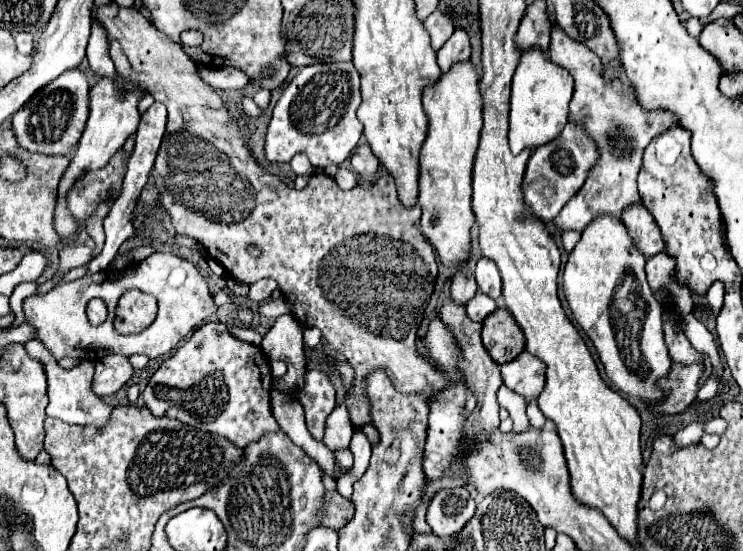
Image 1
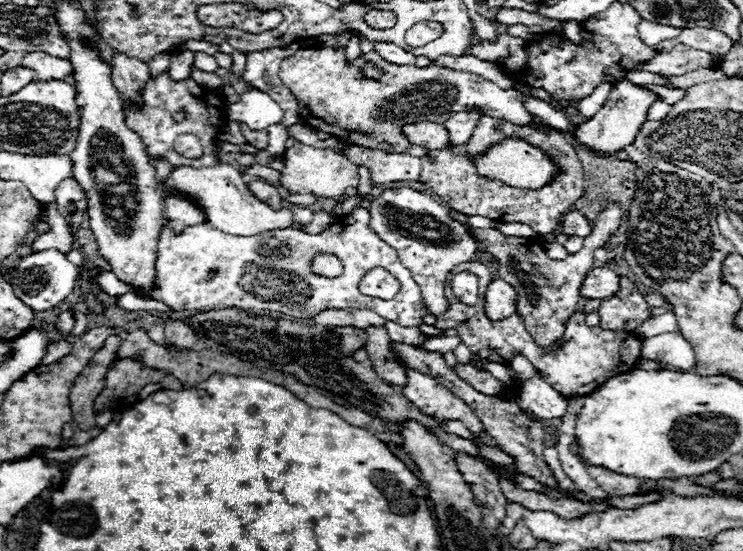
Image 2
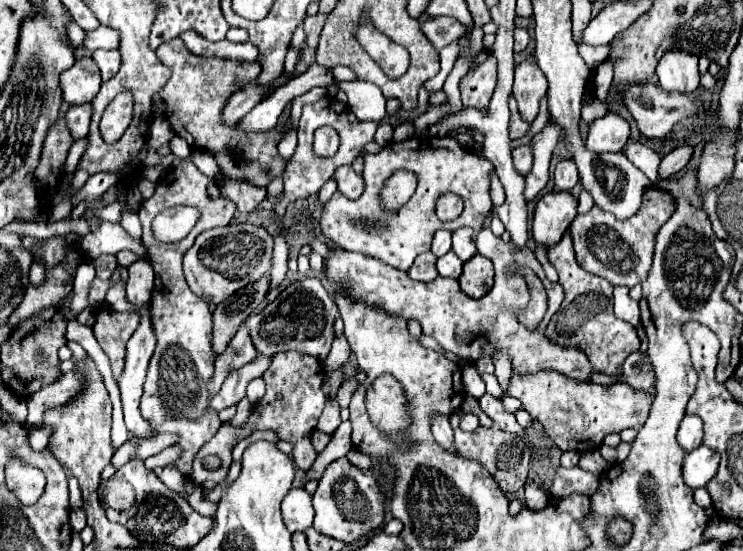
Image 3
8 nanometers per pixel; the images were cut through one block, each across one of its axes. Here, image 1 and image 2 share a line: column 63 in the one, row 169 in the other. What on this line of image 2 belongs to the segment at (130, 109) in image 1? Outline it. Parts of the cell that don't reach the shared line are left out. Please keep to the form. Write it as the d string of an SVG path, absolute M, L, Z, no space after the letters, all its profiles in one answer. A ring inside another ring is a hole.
M220 164L212 168L190 168L180 166L172 172L168 178L168 188L190 194L196 198L196 202L206 212L206 222L214 228L220 228L222 232L236 234L236 236L256 236L270 230L282 230L282 228L298 228L304 230L304 226L294 222L294 214L288 208L272 210L266 202L258 200L242 180L242 172L236 170L230 164Z

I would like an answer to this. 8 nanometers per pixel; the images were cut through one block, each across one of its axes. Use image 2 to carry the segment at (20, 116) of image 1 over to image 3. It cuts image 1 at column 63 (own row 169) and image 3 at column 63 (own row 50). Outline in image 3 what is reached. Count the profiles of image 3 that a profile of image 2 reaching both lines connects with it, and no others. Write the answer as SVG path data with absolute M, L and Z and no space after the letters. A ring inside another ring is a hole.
M80 58L72 68L60 74L62 98L68 104L84 104L92 102L100 90L100 70L92 58Z

